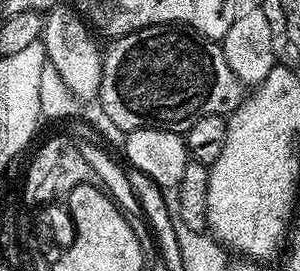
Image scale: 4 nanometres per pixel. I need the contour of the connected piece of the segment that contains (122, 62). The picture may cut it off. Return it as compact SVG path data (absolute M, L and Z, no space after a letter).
M178 24L151 25L117 37L112 45L103 50L101 85L98 94L100 109L108 116L107 124L123 133L135 129L154 127L155 129L187 130L189 124L201 116L204 104L207 112L231 115L244 102L246 86L230 71L223 48L215 40L203 37L195 29Z

